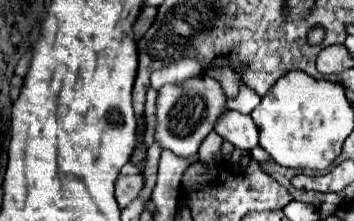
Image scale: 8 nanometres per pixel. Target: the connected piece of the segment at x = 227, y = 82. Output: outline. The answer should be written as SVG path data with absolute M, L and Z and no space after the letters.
M207 69L205 73L221 83L221 89L225 91L225 95L227 95L229 99L237 97L239 87L241 87L241 79L237 77L237 73L235 73L233 69Z

